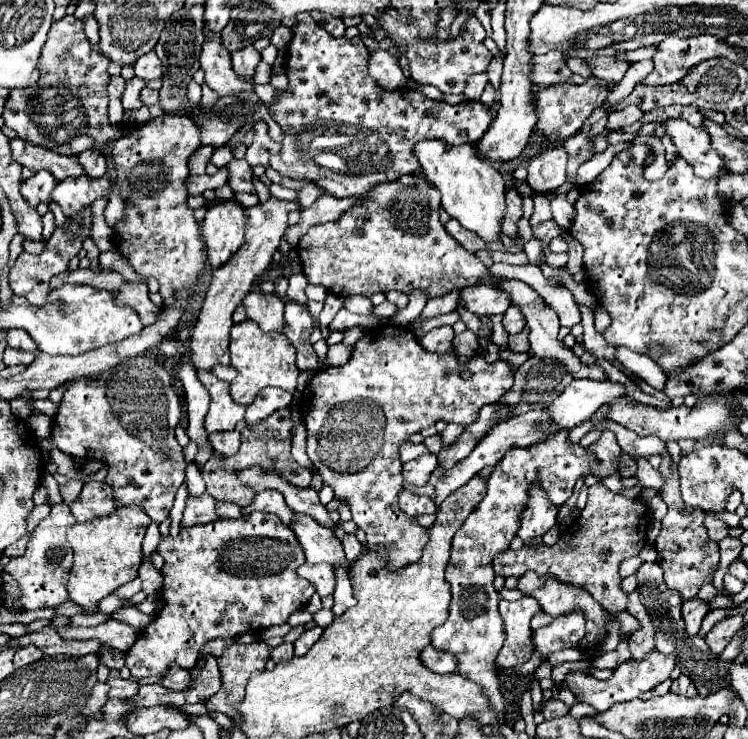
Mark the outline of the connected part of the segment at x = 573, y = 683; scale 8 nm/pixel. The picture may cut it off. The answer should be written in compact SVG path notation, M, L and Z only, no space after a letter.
M652 651L648 653L642 661L628 661L628 663L622 663L614 669L614 675L606 681L598 681L596 677L588 675L588 673L582 673L582 671L572 671L566 675L564 683L566 687L576 695L576 699L580 703L588 703L592 705L596 711L606 711L610 709L614 703L622 703L622 701L630 701L630 699L636 699L640 697L642 693L654 689L658 683L666 681L670 677L670 671L676 667L674 659L672 657L666 657L664 653L660 651Z

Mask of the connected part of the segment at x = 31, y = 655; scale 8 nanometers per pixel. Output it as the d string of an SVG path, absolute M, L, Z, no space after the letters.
M30 645L30 647L24 647L24 649L18 649L18 651L16 651L16 655L14 655L14 665L16 665L16 667L26 667L26 665L38 661L40 657L44 657L44 653L42 653L40 649L36 649L34 645Z

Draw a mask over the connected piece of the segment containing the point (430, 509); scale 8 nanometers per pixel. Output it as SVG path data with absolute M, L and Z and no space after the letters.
M400 491L398 507L408 517L418 517L422 513L436 513L436 503L430 497L420 497L420 495L414 495L410 491Z

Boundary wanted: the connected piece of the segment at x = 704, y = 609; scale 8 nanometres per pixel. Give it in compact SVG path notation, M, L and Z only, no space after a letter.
M690 599L690 601L684 601L682 605L682 615L684 615L684 621L686 621L686 631L688 635L696 635L700 631L700 625L702 625L702 619L710 613L710 605L706 601L700 601L700 599Z

